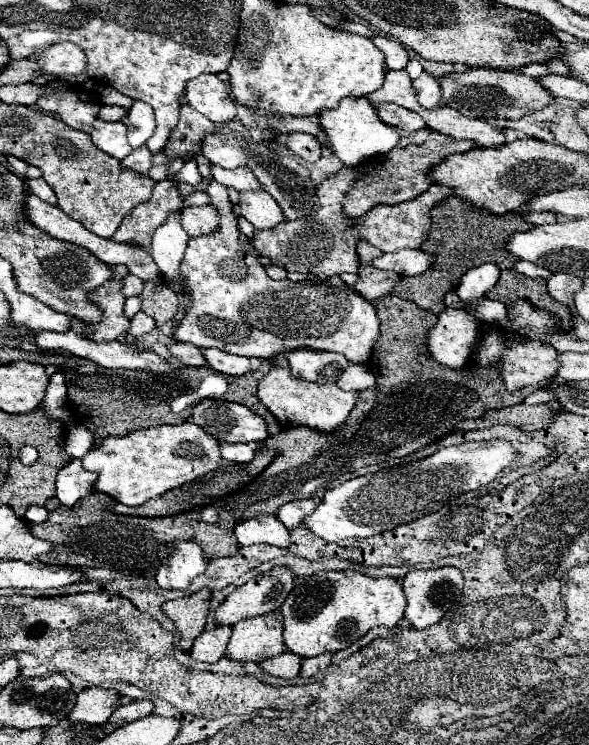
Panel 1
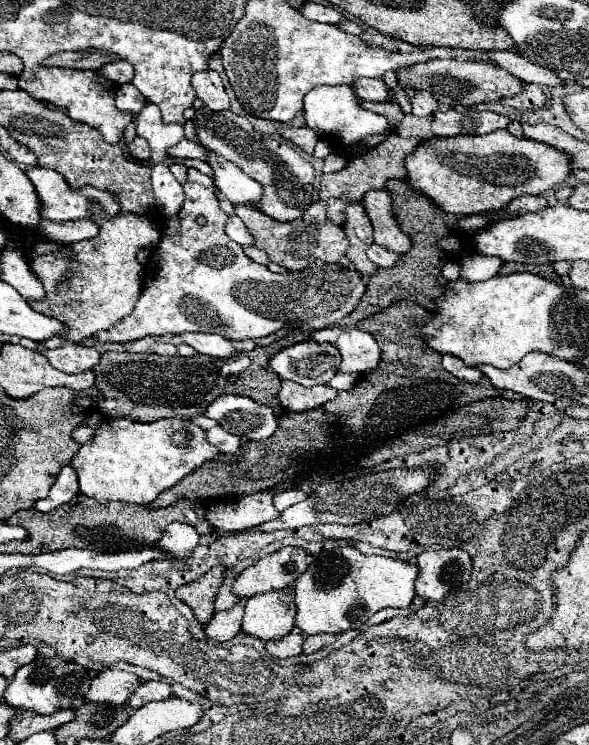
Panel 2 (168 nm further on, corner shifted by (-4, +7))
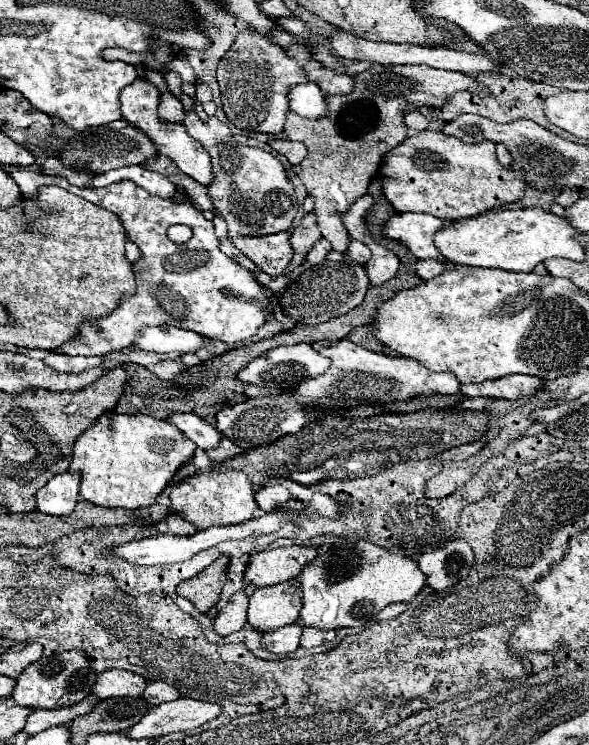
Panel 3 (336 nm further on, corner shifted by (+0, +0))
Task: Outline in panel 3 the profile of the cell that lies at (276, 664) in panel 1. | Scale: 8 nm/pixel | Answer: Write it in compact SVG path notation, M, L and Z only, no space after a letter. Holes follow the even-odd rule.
M300 624L282 626L276 632L266 632L262 636L262 648L270 650L270 652L276 652L276 654L294 652L300 646L300 634L302 634Z

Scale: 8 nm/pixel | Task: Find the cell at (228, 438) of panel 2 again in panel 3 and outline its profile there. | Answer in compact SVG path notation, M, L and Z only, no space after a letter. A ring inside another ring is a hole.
M170 412L168 420L202 450L216 448L218 442L222 440L222 434L218 430L214 430L208 422L204 422L200 416L192 414L192 412L186 412L186 414Z

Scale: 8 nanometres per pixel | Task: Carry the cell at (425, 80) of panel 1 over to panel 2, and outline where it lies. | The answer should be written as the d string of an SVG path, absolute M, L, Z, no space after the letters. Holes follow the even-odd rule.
M416 89L416 95L412 99L412 113L418 117L428 117L438 109L438 101L432 97L426 89Z

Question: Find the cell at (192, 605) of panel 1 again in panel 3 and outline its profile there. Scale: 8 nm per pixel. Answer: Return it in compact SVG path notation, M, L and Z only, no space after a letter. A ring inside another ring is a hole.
M220 556L204 572L200 572L198 576L178 584L176 592L180 596L188 598L200 612L208 612L218 602L218 598L220 598L222 586L226 582L228 562L230 562L228 556Z

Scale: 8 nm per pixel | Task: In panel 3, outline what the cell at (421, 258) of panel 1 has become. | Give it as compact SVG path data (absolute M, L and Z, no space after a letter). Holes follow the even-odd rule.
M350 240L346 254L348 254L354 262L358 262L358 264L366 264L366 262L370 260L370 250L366 248L366 244L362 244L362 242L358 242L358 240Z

